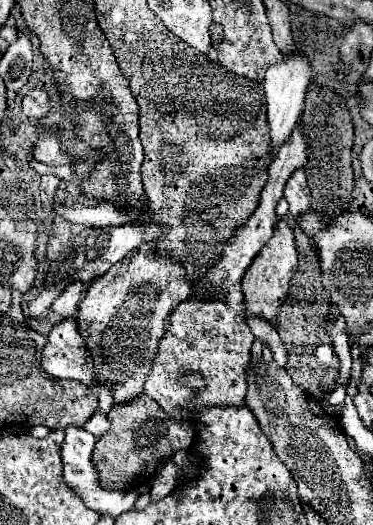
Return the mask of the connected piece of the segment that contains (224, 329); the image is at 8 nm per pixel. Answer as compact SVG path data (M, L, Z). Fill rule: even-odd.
M298 123L298 127L294 129L294 133L284 141L284 145L280 145L278 153L276 153L276 161L272 161L270 169L268 169L268 183L264 185L262 189L262 195L260 195L260 203L256 207L256 211L246 219L246 223L226 241L226 247L222 251L222 257L218 259L218 263L208 269L208 273L202 277L202 285L196 285L190 293L190 297L186 301L182 301L180 305L176 305L172 309L172 313L168 315L166 319L166 331L158 343L158 351L156 351L156 357L152 361L152 368L144 384L144 393L148 393L164 411L168 411L168 415L174 415L176 419L188 419L188 421L196 421L194 419L194 407L196 405L202 405L202 403L208 403L208 405L232 405L232 403L244 403L244 393L246 393L246 365L250 361L250 347L252 347L252 341L254 341L254 335L252 331L248 329L246 321L244 321L244 295L242 295L242 305L240 303L228 303L226 301L226 295L230 289L240 289L240 279L242 275L246 273L248 265L252 263L254 255L259 253L260 249L272 239L272 233L274 233L274 227L276 227L276 221L278 221L278 215L274 213L276 209L276 203L278 199L282 197L282 191L284 191L284 185L286 181L290 179L290 175L304 167L306 165L306 141L304 141L304 135L302 135L302 125ZM186 371L198 371L204 379L206 379L206 389L200 391L198 395L196 393L190 393L190 389L186 385L180 385L180 377L182 373Z

